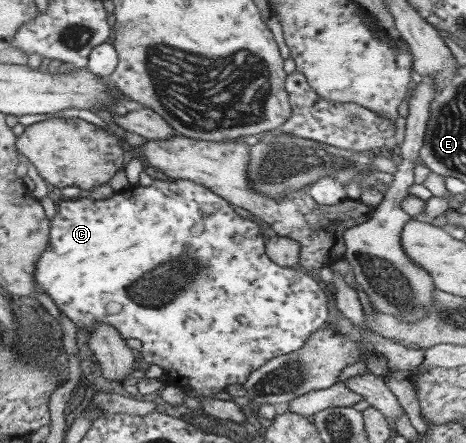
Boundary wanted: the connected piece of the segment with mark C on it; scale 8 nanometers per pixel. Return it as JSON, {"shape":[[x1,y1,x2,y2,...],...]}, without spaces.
{"shape":[[179,179,179,182,163,182,163,180,154,180,149,187,131,187,125,191,114,192,112,197,103,200,91,199,91,197,85,197,81,199,69,199,66,202,60,202,58,204,58,212,50,221,52,229,50,232,50,246,47,247,47,250,42,254,42,258,38,260,37,272,36,272,36,284,38,285,39,290,43,290,53,301,54,304,75,324,76,328,82,328,82,330,87,330,91,335,92,330,96,328,100,322,105,324,110,324,118,329,122,333,123,338,126,338,128,341,130,339,138,339,142,343,142,362,147,364,156,364,157,366,163,369,163,374,168,377,168,382,175,384,179,387,183,387,188,394,187,401,183,403,183,408,187,407,191,410,197,410,203,408,203,400,207,400,207,397,213,397,215,392,225,391,227,386,231,384,240,384,244,385,250,378,251,374,255,371,258,371,259,368,265,366,270,360,277,358,278,356,283,356,291,354,292,352,297,352,301,350,307,340,310,338,311,334,314,334,320,327,323,326,323,322,327,320,327,296,321,292,319,284,307,276,301,270,294,270,292,267,287,268,283,265,277,264,275,261,270,259,268,254,265,254,265,238,263,235,266,233,257,223,251,222,251,219,247,219,244,216,244,213,236,208,229,201,225,200,222,196,219,196,211,188,207,188,202,184,197,184,193,180]]}

